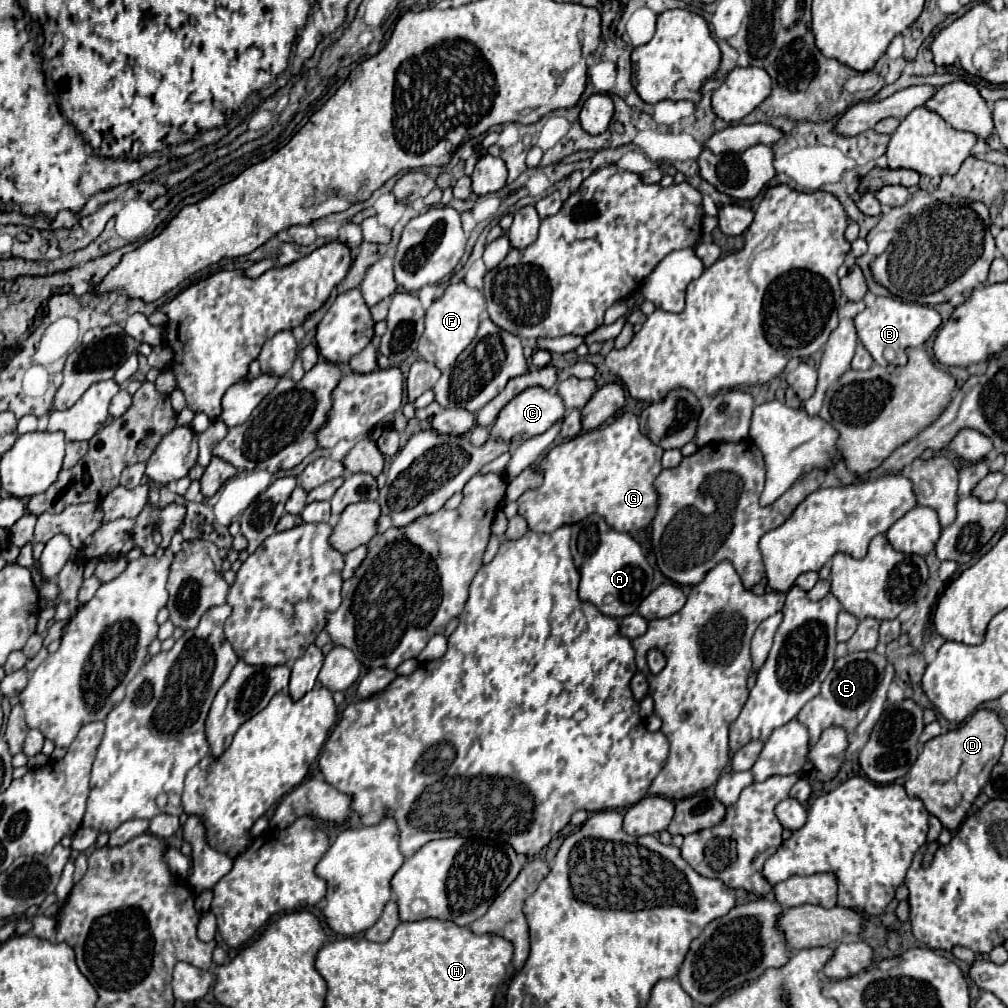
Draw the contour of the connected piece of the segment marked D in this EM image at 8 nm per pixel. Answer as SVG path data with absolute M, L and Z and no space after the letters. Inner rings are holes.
M978 710L958 730L950 730L924 744L922 754L906 776L906 792L910 798L920 798L926 810L936 816L944 828L954 832L966 818L976 796L986 786L992 768L998 764L1006 728L992 710Z

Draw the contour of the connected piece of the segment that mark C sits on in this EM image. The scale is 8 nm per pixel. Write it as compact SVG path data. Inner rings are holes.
M534 386L534 388L524 390L520 396L510 400L510 404L506 408L502 408L500 416L496 418L496 424L492 424L492 428L490 428L490 436L502 438L508 444L520 444L532 436L544 434L550 426L554 426L556 422L562 422L564 416L566 416L566 406L564 406L562 398L554 392Z

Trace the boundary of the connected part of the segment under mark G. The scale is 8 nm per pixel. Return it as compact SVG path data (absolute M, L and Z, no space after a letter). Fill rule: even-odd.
M632 412L618 416L612 424L600 426L592 432L582 432L572 440L566 440L552 448L536 466L542 474L542 484L534 490L526 490L518 498L518 514L526 518L528 528L534 532L554 532L560 526L576 524L590 514L600 514L606 524L618 532L634 532L652 524L658 510L658 492L654 488L656 476L662 472L660 458L664 450L652 444L638 426L638 418Z

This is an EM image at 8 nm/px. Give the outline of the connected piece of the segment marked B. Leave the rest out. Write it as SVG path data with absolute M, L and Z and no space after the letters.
M878 296L876 302L860 312L856 316L856 332L860 342L866 346L866 350L872 354L874 362L880 366L904 366L908 362L908 348L918 348L922 346L934 330L940 328L942 316L932 308L932 306L922 306L922 304L912 304L912 302L900 302L894 298L884 298Z

